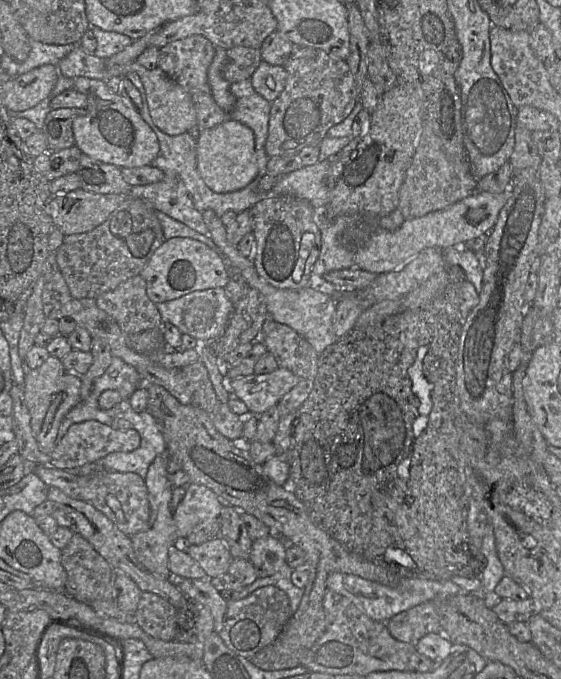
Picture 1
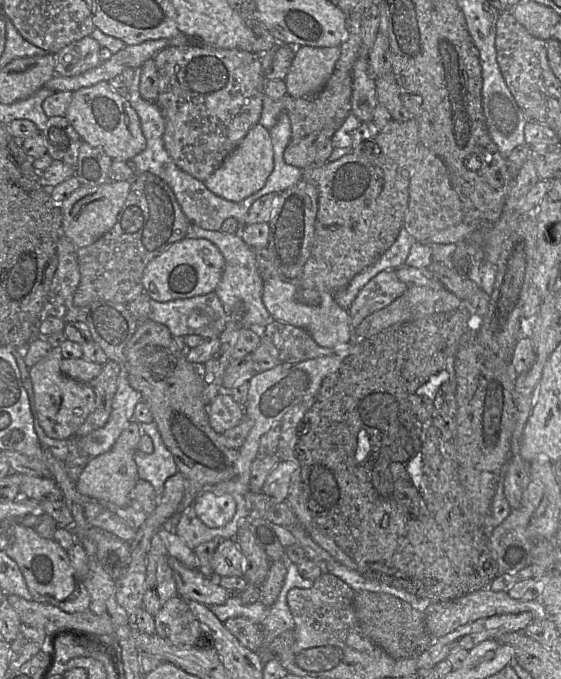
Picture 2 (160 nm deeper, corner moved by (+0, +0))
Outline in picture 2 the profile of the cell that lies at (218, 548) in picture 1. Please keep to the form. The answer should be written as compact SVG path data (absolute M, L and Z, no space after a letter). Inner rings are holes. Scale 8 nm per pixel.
M234 539L219 541L211 563L215 577L242 577L245 572L245 556Z

